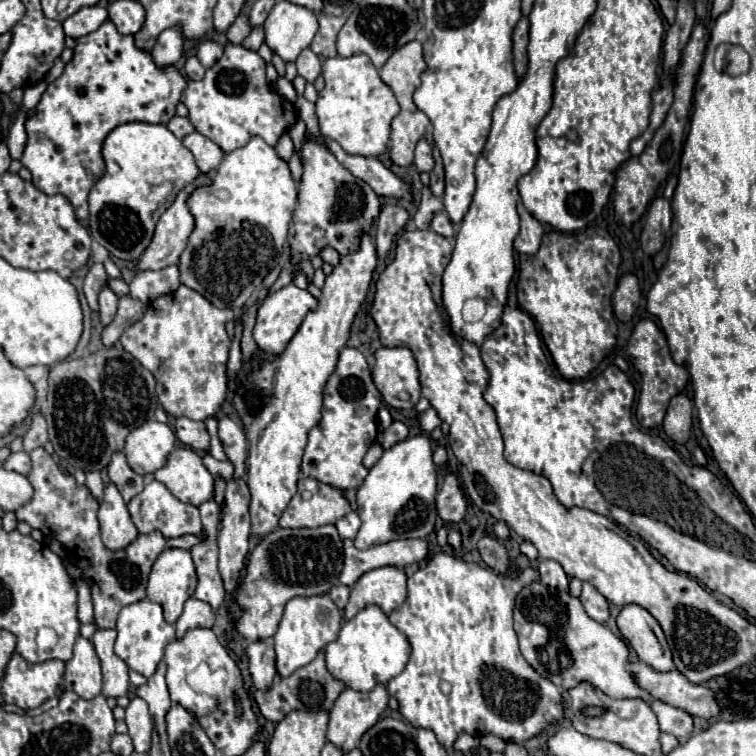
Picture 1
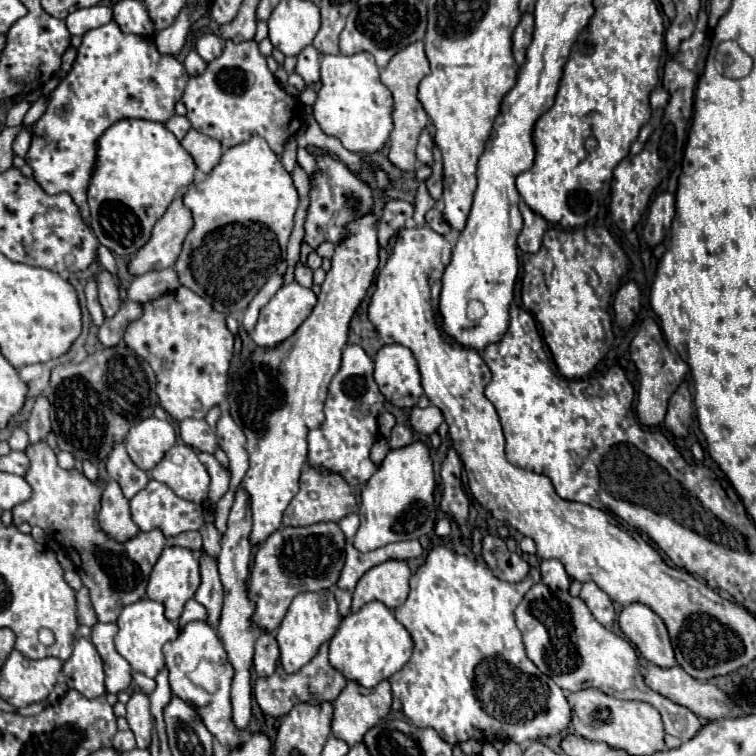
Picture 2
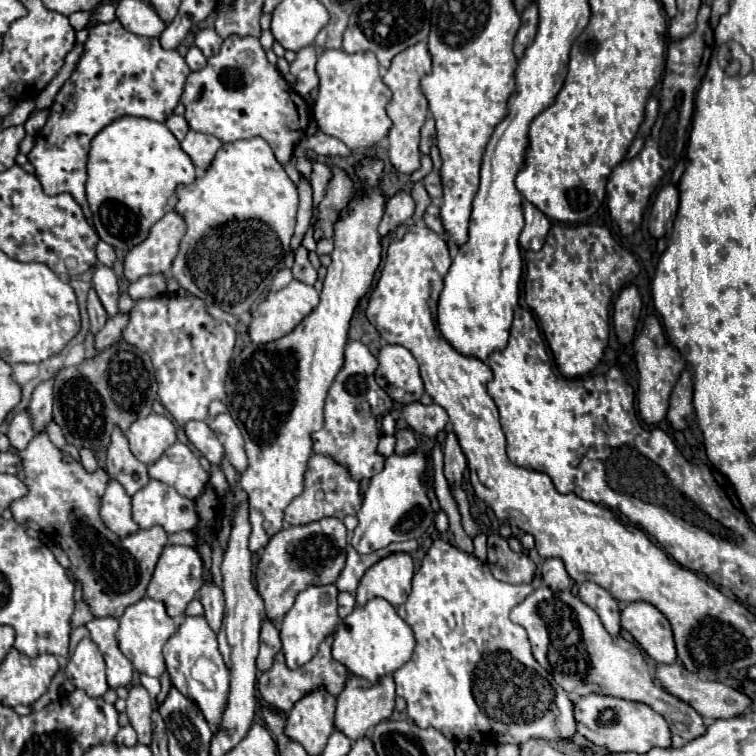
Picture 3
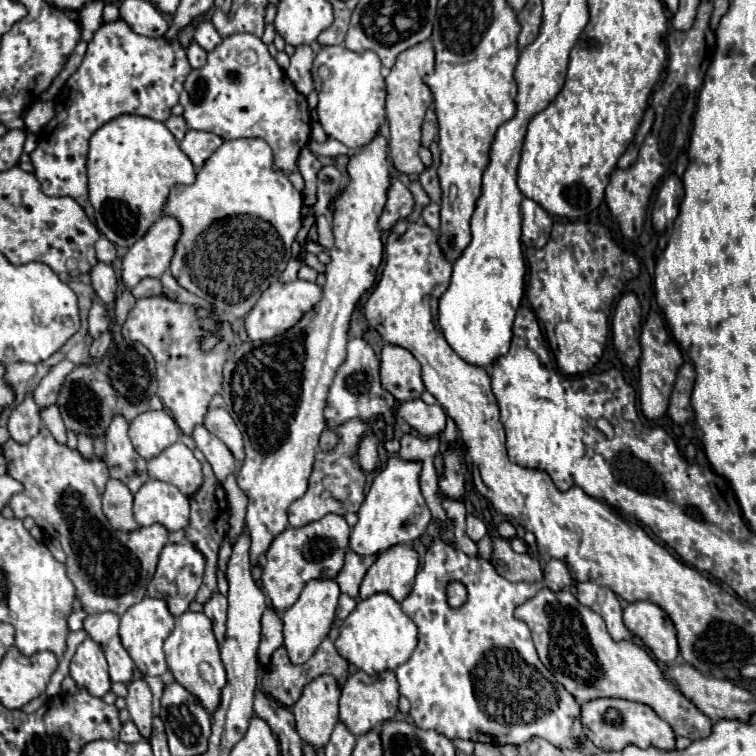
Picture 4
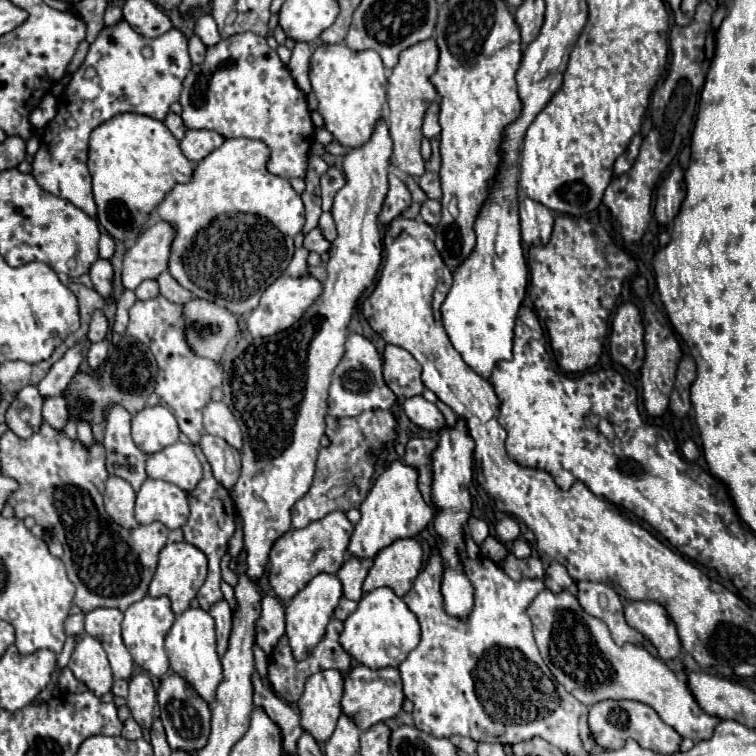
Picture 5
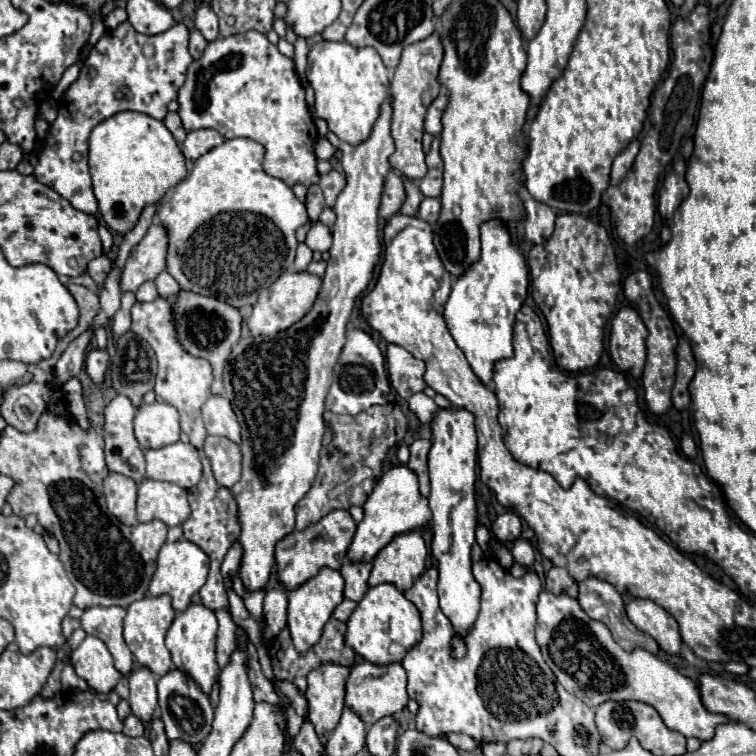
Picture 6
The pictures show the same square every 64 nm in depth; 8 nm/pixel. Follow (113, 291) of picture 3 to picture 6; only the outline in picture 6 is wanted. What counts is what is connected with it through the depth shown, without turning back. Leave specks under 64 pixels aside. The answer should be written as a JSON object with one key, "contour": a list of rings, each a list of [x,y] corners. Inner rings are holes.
{"contour":[[[100,256],[100,258],[94,258],[90,264],[88,264],[88,274],[92,276],[92,280],[98,284],[98,288],[104,284],[108,272],[112,270],[112,262],[106,258],[106,256]]]}

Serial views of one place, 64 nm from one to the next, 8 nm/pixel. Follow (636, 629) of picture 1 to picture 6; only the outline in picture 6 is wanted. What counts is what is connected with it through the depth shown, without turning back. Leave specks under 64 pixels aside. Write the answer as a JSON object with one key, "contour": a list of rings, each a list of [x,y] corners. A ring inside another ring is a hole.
{"contour":[[[634,598],[626,606],[628,620],[642,632],[650,634],[662,652],[678,654],[682,646],[682,638],[678,632],[678,622],[656,602]]]}

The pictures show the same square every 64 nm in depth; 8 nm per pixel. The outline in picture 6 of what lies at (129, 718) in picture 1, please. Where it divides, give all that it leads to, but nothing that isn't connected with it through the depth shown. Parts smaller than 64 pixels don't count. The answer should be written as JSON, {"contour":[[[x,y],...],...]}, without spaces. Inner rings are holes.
{"contour":[[[138,668],[130,674],[130,708],[136,718],[140,718],[144,724],[152,720],[152,712],[158,704],[156,696],[156,678],[148,668]]]}

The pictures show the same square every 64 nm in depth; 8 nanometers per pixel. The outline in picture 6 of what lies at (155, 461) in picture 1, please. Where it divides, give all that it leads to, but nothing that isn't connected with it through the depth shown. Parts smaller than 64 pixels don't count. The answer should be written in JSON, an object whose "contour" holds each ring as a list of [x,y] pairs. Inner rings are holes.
{"contour":[[[166,402],[142,404],[134,416],[134,436],[142,448],[162,448],[180,440],[178,412]]]}

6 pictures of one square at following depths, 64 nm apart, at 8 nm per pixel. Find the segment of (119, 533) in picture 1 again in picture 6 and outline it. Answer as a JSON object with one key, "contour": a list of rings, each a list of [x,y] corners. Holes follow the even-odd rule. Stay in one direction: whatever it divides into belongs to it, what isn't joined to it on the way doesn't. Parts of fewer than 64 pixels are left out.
{"contour":[[[110,472],[104,480],[104,498],[108,504],[108,512],[116,516],[122,524],[136,526],[136,492],[138,486],[132,478]]]}

